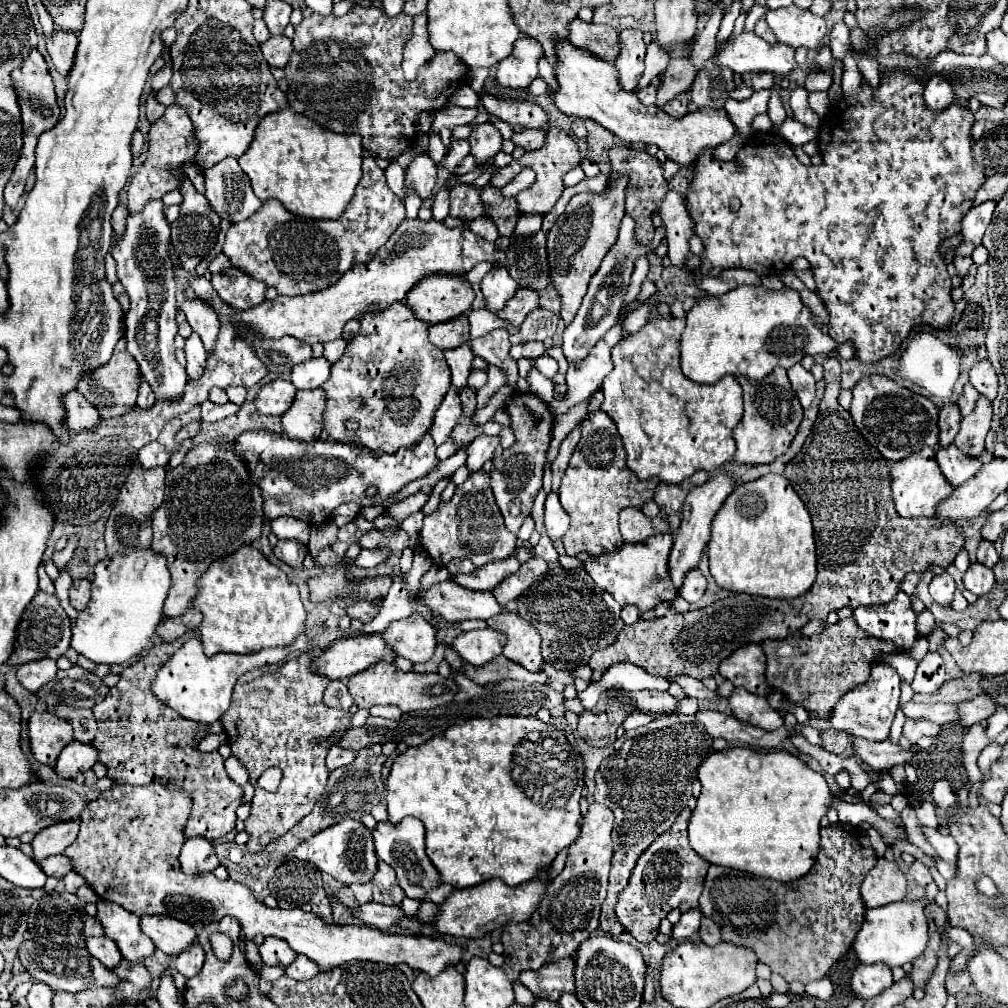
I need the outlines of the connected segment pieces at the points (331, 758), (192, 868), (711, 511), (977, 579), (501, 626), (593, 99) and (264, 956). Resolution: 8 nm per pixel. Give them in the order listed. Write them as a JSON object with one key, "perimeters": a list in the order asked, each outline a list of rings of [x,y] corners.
{"perimeters":[[[[331,746],[329,754],[327,754],[327,768],[329,770],[337,770],[341,766],[349,766],[353,760],[357,758],[357,752],[353,750],[343,750],[339,746]]],[[[207,838],[185,840],[179,862],[181,862],[181,868],[185,874],[213,872],[213,868],[219,866],[219,860],[213,852],[213,844],[207,842]]],[[[717,474],[717,476],[709,478],[709,482],[705,482],[699,488],[693,488],[687,494],[685,504],[683,504],[683,512],[681,512],[683,520],[681,520],[679,532],[673,540],[673,550],[669,556],[669,574],[671,574],[671,580],[677,588],[683,582],[683,574],[687,574],[689,570],[693,570],[697,566],[701,552],[707,546],[709,536],[711,536],[711,520],[717,514],[717,510],[721,508],[721,504],[725,502],[725,498],[735,490],[735,486],[737,486],[737,478],[733,474]]],[[[973,562],[969,566],[969,570],[965,572],[963,576],[963,584],[967,590],[971,590],[975,596],[985,596],[991,592],[993,584],[995,584],[995,578],[993,578],[993,570],[985,568],[983,564],[979,562]]],[[[503,612],[491,620],[487,620],[489,628],[503,632],[507,636],[507,644],[503,648],[503,656],[513,660],[515,664],[527,668],[529,672],[541,672],[541,638],[537,630],[523,618],[511,612]]],[[[555,38],[559,64],[555,66],[557,88],[551,92],[553,104],[569,118],[589,118],[603,128],[611,130],[623,142],[645,142],[659,146],[669,160],[677,162],[681,168],[689,166],[703,148],[713,148],[727,142],[735,134],[727,112],[713,108],[699,108],[687,116],[675,120],[657,106],[643,106],[637,100],[637,94],[625,92],[617,84],[615,66],[611,62],[599,60],[595,54],[571,46],[567,38]]],[[[265,938],[265,942],[259,946],[259,954],[263,964],[279,968],[287,968],[297,958],[297,954],[281,938]]]]}

